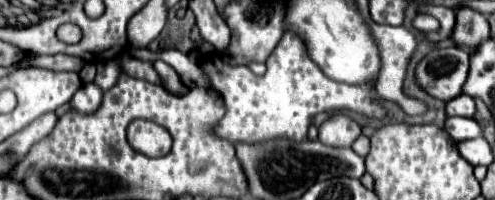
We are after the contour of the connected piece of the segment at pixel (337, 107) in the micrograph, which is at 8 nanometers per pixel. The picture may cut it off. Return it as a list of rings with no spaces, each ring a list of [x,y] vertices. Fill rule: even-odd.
[[[287,31],[275,51],[269,55],[267,71],[263,77],[253,75],[245,65],[227,63],[219,53],[207,55],[199,65],[207,75],[209,87],[223,97],[227,109],[223,119],[213,125],[211,133],[227,139],[233,145],[255,145],[271,139],[289,139],[297,143],[305,141],[317,113],[355,111],[373,119],[383,119],[387,115],[387,109],[377,97],[373,81],[349,85],[325,77],[319,65],[309,57],[305,41],[293,31]]]

